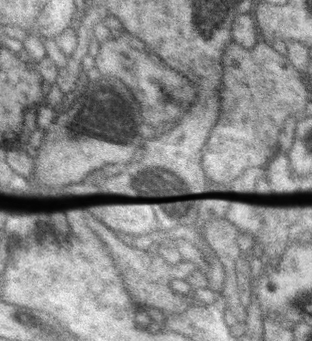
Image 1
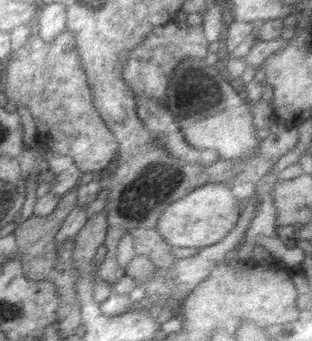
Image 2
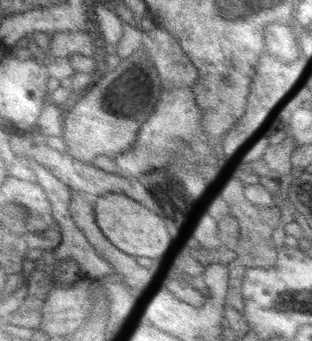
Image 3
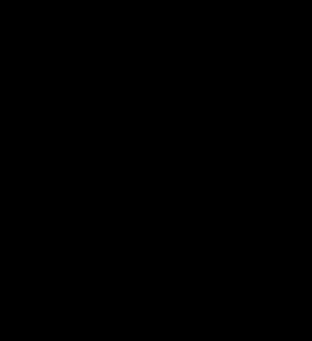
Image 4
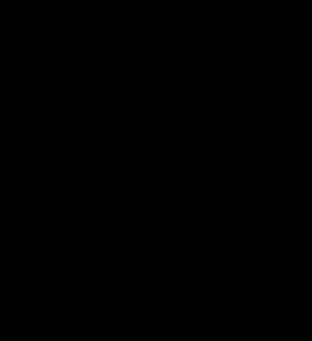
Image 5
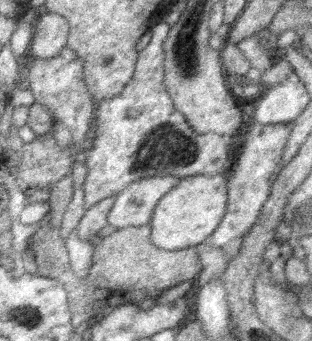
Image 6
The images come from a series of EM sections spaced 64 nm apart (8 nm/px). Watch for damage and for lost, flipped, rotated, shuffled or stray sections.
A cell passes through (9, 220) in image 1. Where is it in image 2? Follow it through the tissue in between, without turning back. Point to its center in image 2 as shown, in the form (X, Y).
(263, 234)

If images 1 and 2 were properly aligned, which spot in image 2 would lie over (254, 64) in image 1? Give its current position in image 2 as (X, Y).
(48, 53)

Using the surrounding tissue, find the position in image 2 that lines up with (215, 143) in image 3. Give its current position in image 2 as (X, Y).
(120, 140)

